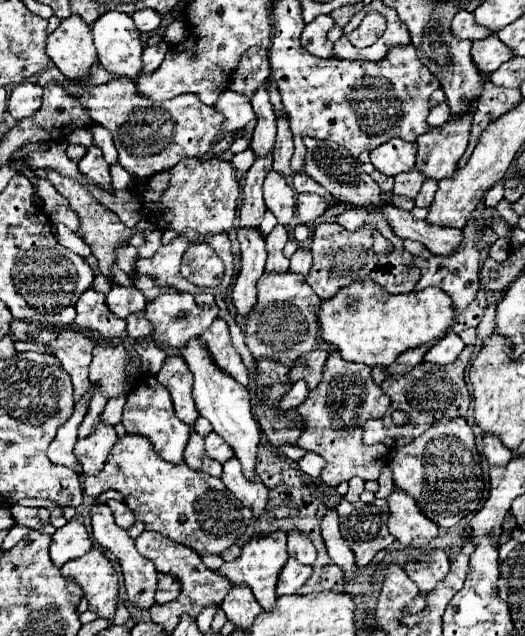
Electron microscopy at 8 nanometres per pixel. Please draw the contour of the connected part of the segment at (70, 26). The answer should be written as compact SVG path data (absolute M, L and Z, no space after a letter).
M69 17L69 21L61 21L61 25L47 37L47 53L51 61L57 65L57 69L69 81L87 79L91 73L91 67L99 61L97 49L91 37L91 29L85 25L85 21L81 21L81 17Z

